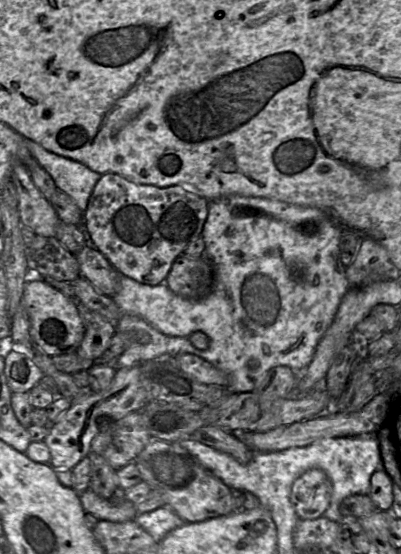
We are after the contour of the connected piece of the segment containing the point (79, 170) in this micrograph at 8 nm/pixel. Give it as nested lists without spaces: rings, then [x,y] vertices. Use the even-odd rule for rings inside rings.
[[[24,138],[33,158],[52,177],[57,188],[67,194],[82,211],[86,211],[92,191],[102,176],[72,159],[46,150],[29,138]]]

